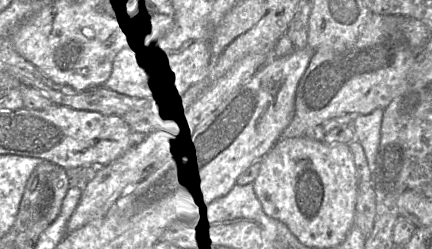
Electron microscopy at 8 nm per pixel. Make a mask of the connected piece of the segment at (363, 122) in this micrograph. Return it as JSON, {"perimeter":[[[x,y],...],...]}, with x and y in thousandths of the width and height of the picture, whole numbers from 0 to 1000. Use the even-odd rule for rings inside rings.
{"perimeter":[[[873,434],[852,458],[838,458],[817,486],[822,562],[831,562],[845,598],[859,687],[866,707],[870,614],[882,554],[882,494],[889,438]]]}

